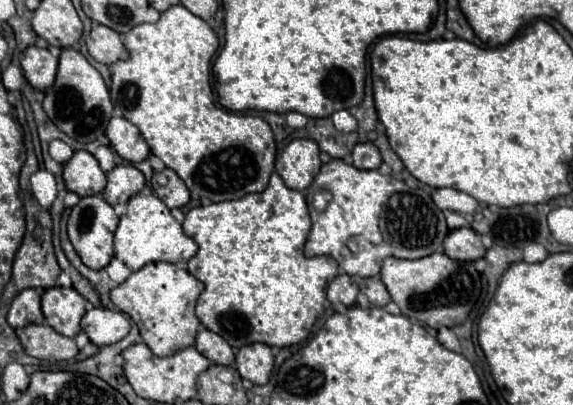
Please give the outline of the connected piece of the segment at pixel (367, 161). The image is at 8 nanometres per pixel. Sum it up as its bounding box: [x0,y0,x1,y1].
[352,143,382,169]

